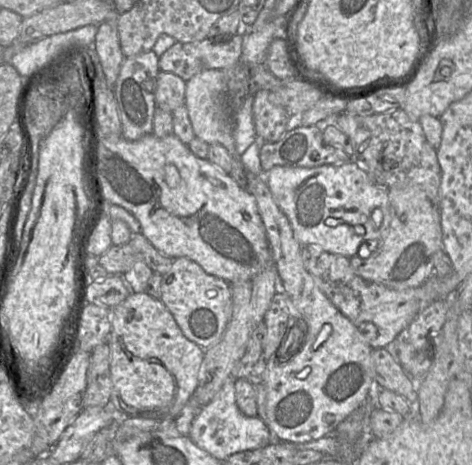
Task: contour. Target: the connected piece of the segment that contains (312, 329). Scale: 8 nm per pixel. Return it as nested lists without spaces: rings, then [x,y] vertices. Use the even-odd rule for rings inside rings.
[[[246,171],[246,179],[247,179],[247,190],[254,196],[261,219],[265,228],[266,238],[269,244],[270,252],[272,260],[276,266],[277,273],[279,276],[279,285],[280,289],[287,295],[289,300],[292,302],[293,306],[297,309],[297,311],[301,314],[301,319],[295,316],[291,316],[293,321],[296,323],[301,323],[301,326],[295,326],[295,333],[293,333],[293,338],[291,339],[293,342],[292,350],[294,348],[294,353],[290,356],[289,354],[278,354],[275,353],[275,359],[270,359],[266,362],[266,414],[265,414],[265,422],[269,427],[270,431],[274,435],[276,440],[280,440],[283,442],[290,442],[292,444],[304,444],[312,441],[319,440],[327,435],[331,435],[335,433],[337,426],[344,421],[348,416],[350,416],[354,411],[360,408],[371,396],[372,389],[374,387],[374,381],[372,379],[372,371],[371,371],[371,353],[373,348],[371,348],[362,336],[358,333],[357,329],[350,322],[348,318],[346,318],[327,298],[327,296],[319,289],[316,282],[314,281],[311,274],[306,270],[302,249],[303,245],[301,245],[294,236],[291,224],[285,214],[281,211],[277,203],[275,202],[273,195],[266,183],[265,177],[263,175],[255,175],[251,172]]]

